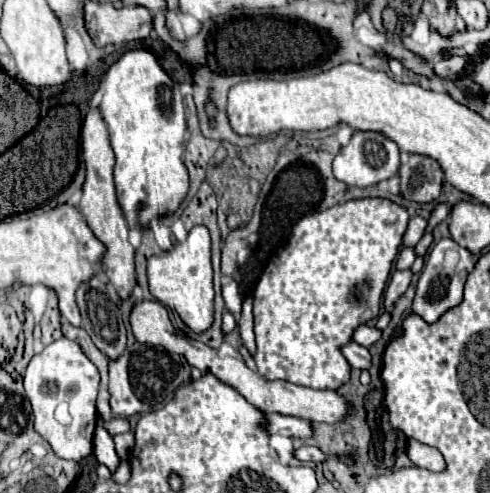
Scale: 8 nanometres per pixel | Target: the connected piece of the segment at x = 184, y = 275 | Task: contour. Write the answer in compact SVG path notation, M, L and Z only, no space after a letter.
M197 225L189 231L183 243L177 243L171 251L151 257L147 261L149 293L165 307L179 313L179 317L195 333L203 333L213 323L213 267L211 267L211 239L205 225Z

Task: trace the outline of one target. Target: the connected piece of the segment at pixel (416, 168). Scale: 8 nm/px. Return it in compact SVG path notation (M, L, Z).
M409 155L407 165L399 169L401 179L401 195L407 201L415 203L431 203L439 197L443 187L443 171L441 167L423 155Z

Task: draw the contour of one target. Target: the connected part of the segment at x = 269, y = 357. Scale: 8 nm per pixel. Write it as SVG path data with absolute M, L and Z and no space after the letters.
M357 199L357 201L347 201L343 205L335 205L327 211L319 211L313 215L307 215L303 219L299 219L293 225L293 235L287 239L287 243L277 251L277 255L269 261L269 265L265 267L255 291L253 291L253 317L255 317L255 339L257 339L257 353L255 353L255 363L259 373L265 379L283 379L283 381L291 381L303 387L313 387L313 389L337 389L339 385L343 385L345 381L349 381L349 363L341 353L341 347L345 343L351 341L353 331L379 317L379 307L381 307L381 295L383 289L387 285L389 279L389 271L391 271L391 263L395 259L395 255L399 253L399 245L401 245L401 237L407 231L407 223L409 223L409 213L405 207L395 205L389 199Z

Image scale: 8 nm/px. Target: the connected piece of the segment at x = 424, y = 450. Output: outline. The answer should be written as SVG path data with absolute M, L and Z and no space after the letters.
M409 439L407 455L409 455L409 459L411 459L417 467L425 467L425 469L431 469L431 471L441 471L441 469L445 467L443 455L441 455L435 447L423 445L423 443L415 441L415 439Z

